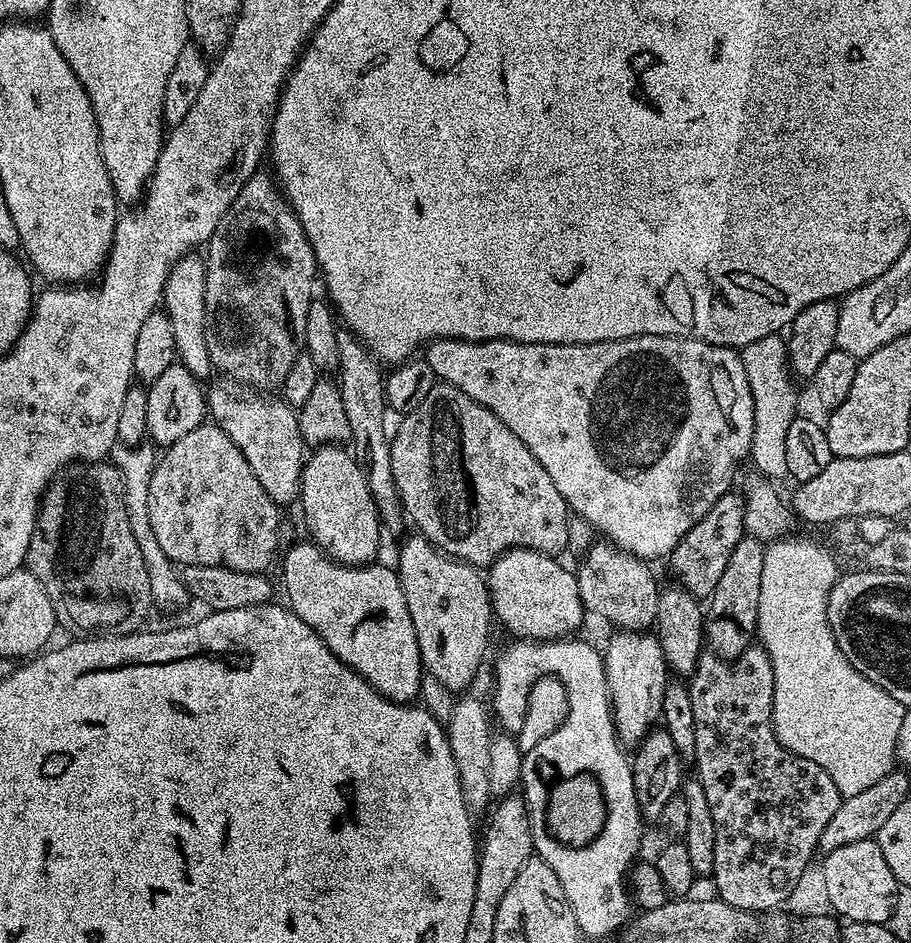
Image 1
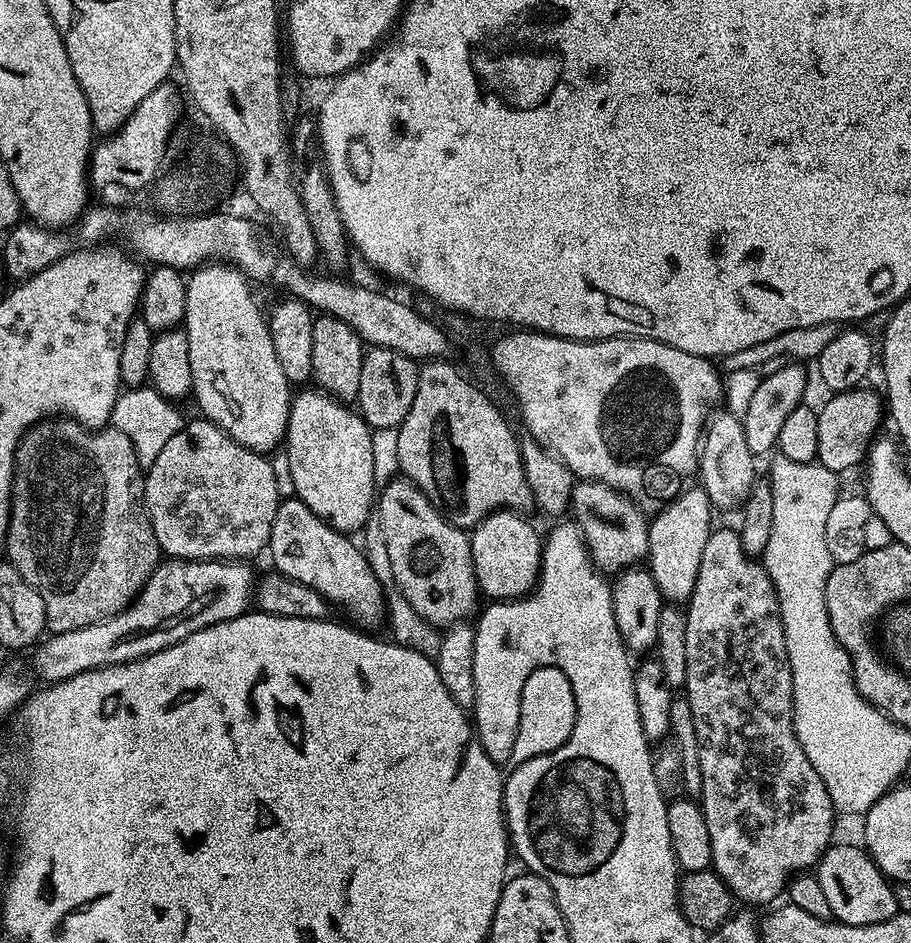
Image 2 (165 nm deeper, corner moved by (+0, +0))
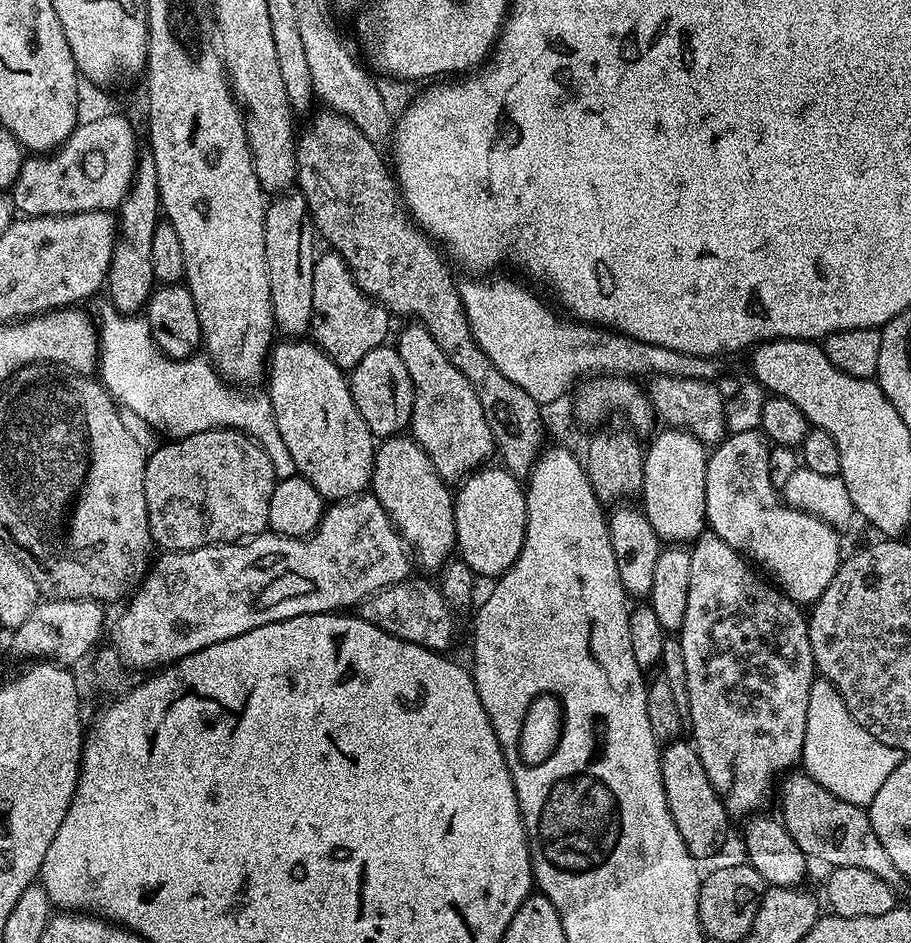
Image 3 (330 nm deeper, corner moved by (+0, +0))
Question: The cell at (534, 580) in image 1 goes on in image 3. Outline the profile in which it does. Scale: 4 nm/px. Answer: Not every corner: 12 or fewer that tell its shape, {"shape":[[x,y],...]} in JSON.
{"shape":[[503,466],[454,492],[459,559],[499,578],[526,538],[526,492]]}

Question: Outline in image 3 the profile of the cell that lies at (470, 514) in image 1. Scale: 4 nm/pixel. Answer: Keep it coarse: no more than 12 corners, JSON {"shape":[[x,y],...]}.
{"shape":[[415,322],[410,435],[445,482],[497,451],[474,386]]}

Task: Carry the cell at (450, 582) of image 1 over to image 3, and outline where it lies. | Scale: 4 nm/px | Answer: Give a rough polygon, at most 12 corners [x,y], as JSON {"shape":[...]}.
{"shape":[[411,435],[379,441],[371,495],[420,568],[456,548],[454,496]]}

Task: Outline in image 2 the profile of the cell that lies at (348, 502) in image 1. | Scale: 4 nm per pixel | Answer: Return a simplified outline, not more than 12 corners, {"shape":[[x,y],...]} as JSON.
{"shape":[[327,392],[292,397],[295,499],[345,534],[374,511],[373,429]]}

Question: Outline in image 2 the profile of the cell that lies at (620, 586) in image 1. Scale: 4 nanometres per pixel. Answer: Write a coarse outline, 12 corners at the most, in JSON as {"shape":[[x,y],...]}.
{"shape":[[600,480],[572,485],[592,563],[619,574],[647,557],[649,517]]}

